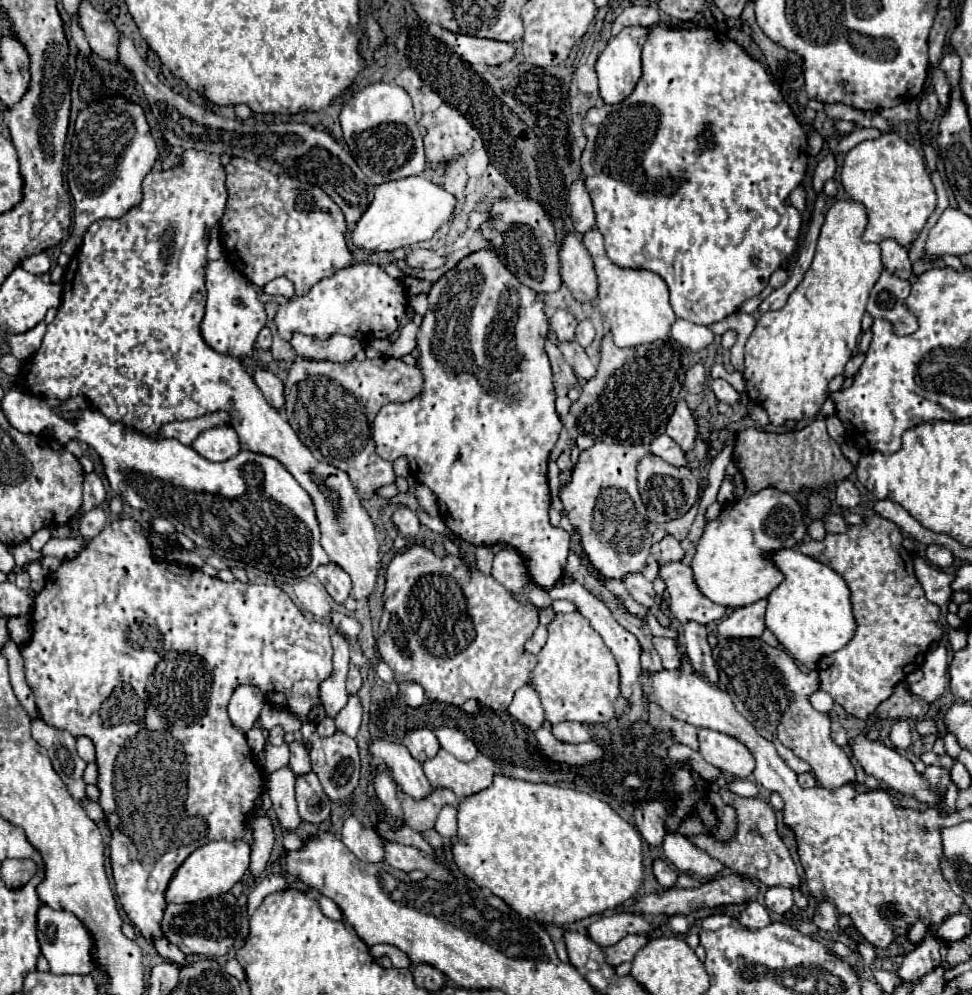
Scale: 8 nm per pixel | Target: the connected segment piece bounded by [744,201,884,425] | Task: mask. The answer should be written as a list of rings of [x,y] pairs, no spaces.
[[[836,201],[822,225],[818,247],[810,269],[806,271],[802,283],[790,295],[788,303],[780,311],[762,313],[756,323],[756,329],[744,345],[744,381],[746,393],[752,403],[768,411],[772,425],[784,425],[784,421],[804,421],[820,413],[822,403],[828,397],[828,383],[844,371],[844,365],[856,355],[860,339],[860,321],[866,311],[866,301],[870,289],[882,273],[880,247],[872,247],[862,241],[866,229],[864,207],[854,201]]]

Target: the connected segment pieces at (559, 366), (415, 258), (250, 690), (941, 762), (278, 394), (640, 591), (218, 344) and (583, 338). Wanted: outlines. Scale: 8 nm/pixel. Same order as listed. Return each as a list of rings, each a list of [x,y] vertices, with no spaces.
[[[546,341],[546,353],[550,357],[552,363],[552,371],[554,371],[554,387],[558,395],[566,395],[570,387],[576,385],[576,375],[570,369],[570,365],[566,363],[566,359],[562,357],[560,349],[556,345],[552,345],[550,341]]]
[[[412,249],[408,255],[406,255],[406,263],[416,269],[436,269],[436,267],[442,267],[444,265],[444,257],[436,255],[434,251],[430,249]]]
[[[240,685],[234,689],[234,695],[228,705],[228,715],[232,723],[246,733],[256,723],[264,705],[266,705],[266,697],[258,687]]]
[[[926,752],[920,756],[920,759],[924,762],[926,766],[930,766],[930,765],[943,766],[948,771],[950,770],[952,763],[953,763],[953,760],[947,754],[943,756],[938,756],[934,752]]]
[[[256,369],[254,371],[254,383],[258,385],[258,389],[262,391],[262,395],[266,397],[266,401],[276,409],[276,411],[284,411],[284,383],[278,379],[276,373],[272,371],[264,371],[264,369]]]
[[[634,573],[634,575],[626,577],[624,585],[626,585],[628,593],[632,595],[632,599],[644,607],[654,607],[654,605],[662,603],[662,597],[656,595],[652,581],[648,581],[642,573]]]
[[[210,261],[206,267],[206,291],[206,313],[200,323],[202,339],[218,353],[232,353],[238,359],[252,357],[258,331],[268,321],[256,287],[228,261]]]
[[[582,319],[578,321],[578,327],[576,327],[576,341],[582,345],[582,347],[588,347],[594,339],[594,325],[590,319]]]

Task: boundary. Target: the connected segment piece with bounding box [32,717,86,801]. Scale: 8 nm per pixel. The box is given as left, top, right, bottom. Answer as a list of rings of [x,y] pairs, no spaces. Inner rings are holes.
[[[40,717],[32,719],[32,737],[48,751],[54,771],[68,785],[72,797],[82,801],[86,797],[84,781],[82,781],[86,763],[76,753],[76,739],[68,731],[46,725]]]

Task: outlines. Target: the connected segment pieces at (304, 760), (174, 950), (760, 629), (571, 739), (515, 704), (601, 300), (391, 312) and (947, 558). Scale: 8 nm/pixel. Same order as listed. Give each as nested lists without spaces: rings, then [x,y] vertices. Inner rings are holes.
[[[292,741],[288,747],[290,747],[290,769],[294,769],[296,775],[308,773],[312,767],[310,767],[310,753],[304,741]]]
[[[166,937],[154,939],[152,945],[154,945],[154,949],[156,949],[164,959],[174,961],[178,967],[184,967],[184,965],[186,965],[186,961],[184,961],[184,953],[182,953],[176,945],[170,945],[170,943],[166,941]]]
[[[760,599],[752,605],[734,609],[718,625],[718,635],[722,637],[760,637],[766,629],[764,625],[766,599]]]
[[[572,721],[556,723],[552,727],[552,735],[558,741],[566,741],[566,743],[584,743],[584,741],[592,739],[592,733],[590,733],[588,725],[584,725],[584,723],[572,723]]]
[[[524,685],[514,693],[514,699],[512,699],[508,711],[516,721],[520,721],[522,725],[526,725],[532,731],[536,731],[538,725],[544,723],[544,709],[542,709],[540,697],[530,685]]]
[[[590,229],[582,239],[584,247],[590,251],[598,275],[598,309],[602,315],[610,317],[610,331],[618,347],[634,347],[642,343],[652,343],[666,339],[670,325],[676,321],[676,315],[670,307],[668,285],[666,281],[646,269],[624,269],[614,265],[604,249],[604,239],[598,229]]]
[[[358,263],[352,267],[346,267],[342,271],[338,271],[334,277],[322,279],[320,283],[316,283],[304,297],[294,299],[292,303],[280,307],[278,315],[276,315],[276,325],[280,335],[288,341],[292,337],[294,331],[304,333],[308,337],[314,337],[318,341],[326,341],[330,335],[348,335],[354,337],[362,343],[368,343],[370,339],[388,339],[392,337],[398,327],[402,325],[402,317],[406,315],[406,289],[402,285],[402,281],[390,277],[388,273],[384,273],[384,269],[380,265],[372,265],[372,263]]]
[[[928,545],[926,547],[926,559],[936,567],[950,567],[954,561],[952,553],[942,545]]]

